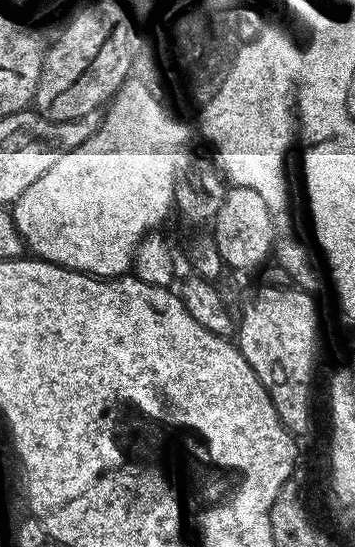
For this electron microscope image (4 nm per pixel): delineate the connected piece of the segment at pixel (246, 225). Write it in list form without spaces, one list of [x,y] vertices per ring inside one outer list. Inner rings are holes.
[[[230,187],[223,206],[212,222],[212,238],[219,248],[223,264],[230,269],[257,270],[263,264],[261,261],[271,256],[274,248],[274,220],[275,214],[260,194],[248,187]]]

